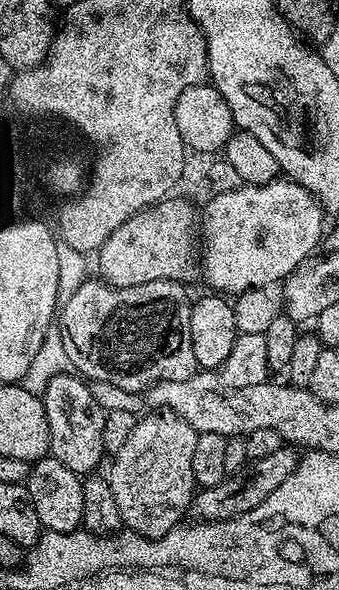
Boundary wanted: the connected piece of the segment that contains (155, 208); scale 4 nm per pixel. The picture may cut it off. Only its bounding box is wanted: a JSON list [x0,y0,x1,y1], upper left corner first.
[97,195,197,289]

